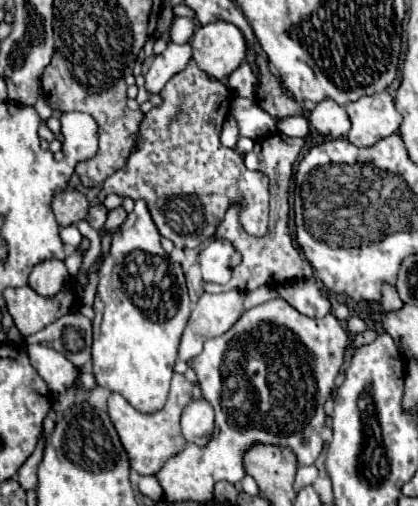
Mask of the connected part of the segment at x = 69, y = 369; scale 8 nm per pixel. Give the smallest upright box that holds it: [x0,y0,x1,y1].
[26,345,78,395]

